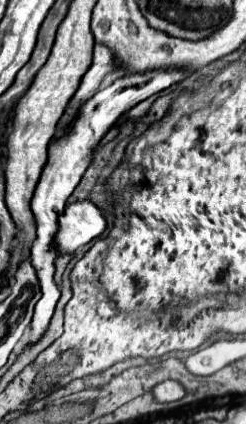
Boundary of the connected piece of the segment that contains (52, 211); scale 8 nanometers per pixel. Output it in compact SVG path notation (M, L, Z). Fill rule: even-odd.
M180 67L152 69L152 71L142 71L142 73L126 73L124 77L116 79L110 87L100 89L98 97L94 97L94 101L86 101L86 109L82 109L82 117L78 119L78 129L74 129L74 133L70 133L70 137L66 137L66 141L62 141L62 145L50 145L50 149L48 149L50 169L42 171L42 177L38 181L34 197L30 201L30 209L32 209L34 219L36 219L36 239L34 239L32 249L30 249L30 259L32 259L32 265L36 267L38 279L40 279L42 297L36 303L32 325L30 325L32 333L30 333L28 341L24 343L24 347L30 347L44 337L48 323L54 315L54 307L56 307L56 301L60 297L60 289L54 283L54 271L56 271L54 261L58 257L54 237L58 233L58 217L62 215L68 197L72 195L74 187L80 183L86 167L90 165L98 141L102 139L102 135L106 135L106 131L112 127L112 123L118 121L118 117L122 113L126 113L128 109L132 109L140 101L148 99L150 95L156 95L156 93L168 89L170 85L184 81L190 73L192 73L190 69L180 69Z

